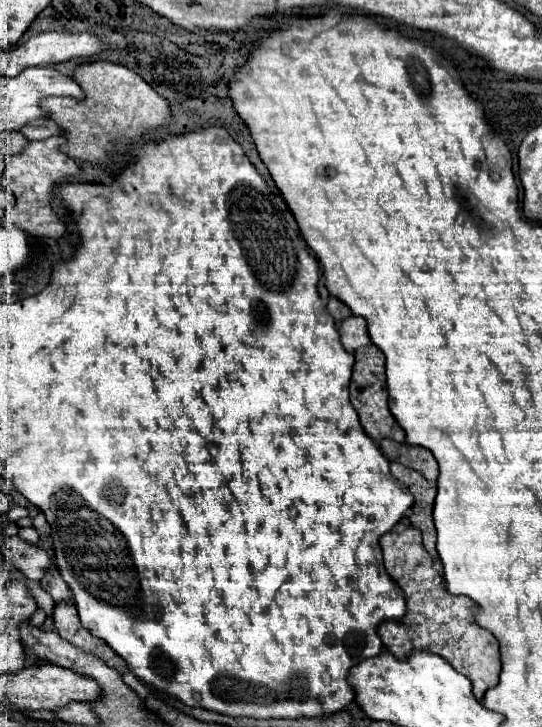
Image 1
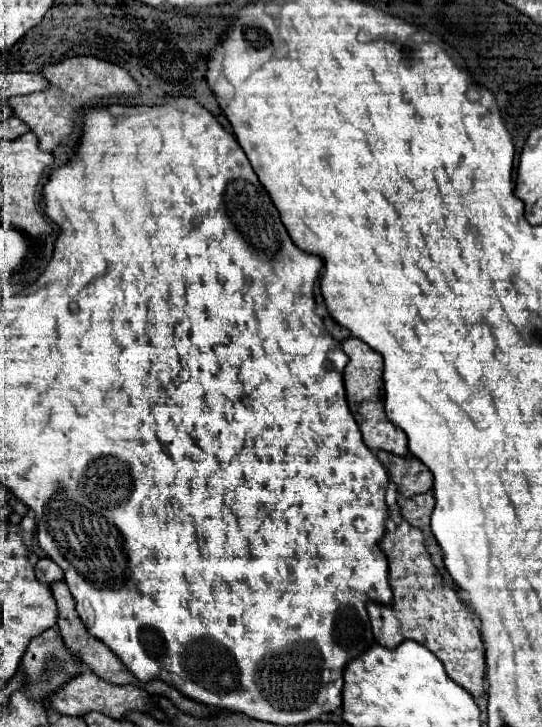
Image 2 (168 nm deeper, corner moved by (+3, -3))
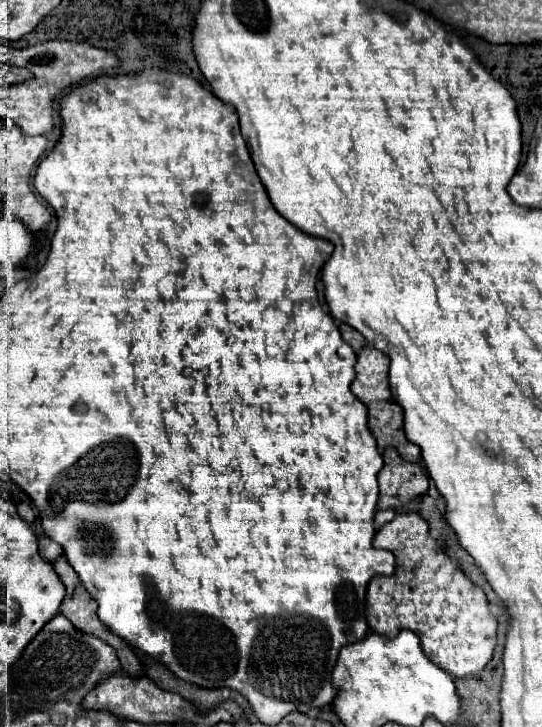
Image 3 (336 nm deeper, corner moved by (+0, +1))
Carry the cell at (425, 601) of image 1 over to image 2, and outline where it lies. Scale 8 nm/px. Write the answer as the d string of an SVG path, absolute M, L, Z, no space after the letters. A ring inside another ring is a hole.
M403 521L395 531L385 533L385 537L379 541L379 547L389 561L389 585L393 589L393 605L367 605L377 643L393 649L403 641L415 639L445 665L447 675L455 683L467 689L473 697L483 697L485 649L479 625L469 613L469 609L461 603L457 593L451 587L443 585L441 575L437 573L429 553L425 551L423 533Z

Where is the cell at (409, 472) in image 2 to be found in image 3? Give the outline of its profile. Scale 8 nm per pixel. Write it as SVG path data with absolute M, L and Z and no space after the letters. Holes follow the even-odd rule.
M394 447L382 453L384 467L378 473L378 509L398 509L428 491L430 477L420 463L406 463Z

